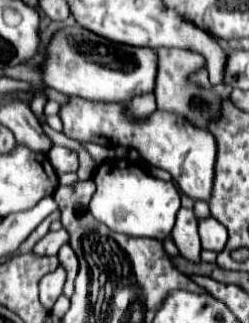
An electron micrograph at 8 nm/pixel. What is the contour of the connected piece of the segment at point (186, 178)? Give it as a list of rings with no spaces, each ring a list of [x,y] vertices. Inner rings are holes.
[[[70,99],[70,103],[60,109],[60,119],[64,123],[64,133],[70,139],[94,141],[108,147],[116,147],[116,143],[136,147],[150,165],[168,171],[184,195],[194,201],[210,201],[218,151],[212,133],[196,129],[182,117],[164,111],[154,111],[148,119],[132,123],[124,117],[124,105],[90,103],[84,99]]]

